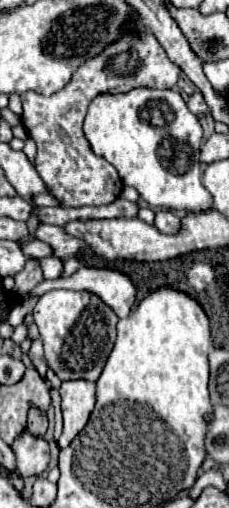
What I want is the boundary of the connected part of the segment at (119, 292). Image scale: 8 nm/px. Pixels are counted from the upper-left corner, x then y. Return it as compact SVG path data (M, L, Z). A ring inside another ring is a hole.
M81 267L71 277L61 277L55 281L39 283L31 293L43 295L51 289L73 289L73 291L93 291L99 295L115 313L117 317L127 317L129 309L135 303L137 289L129 275L113 269L97 269L97 267Z

